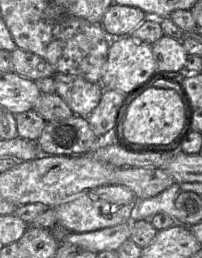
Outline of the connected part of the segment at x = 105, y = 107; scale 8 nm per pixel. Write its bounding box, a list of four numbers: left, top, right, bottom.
[87,90,123,139]

